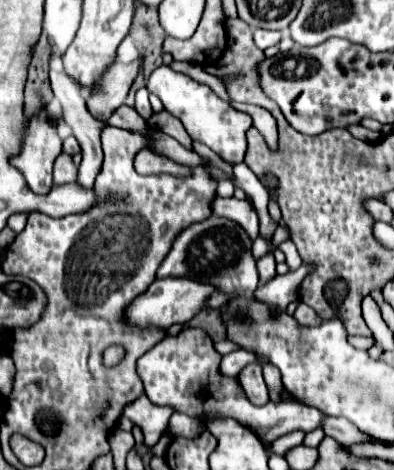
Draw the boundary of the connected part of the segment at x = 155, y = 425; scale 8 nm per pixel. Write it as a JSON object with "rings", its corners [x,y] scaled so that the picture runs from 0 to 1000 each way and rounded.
{"rings":[[[355,840],[345,853],[325,857],[310,874],[315,887],[325,887],[335,900],[345,900],[360,921],[365,921],[365,951],[391,951],[406,934],[406,926],[421,917],[426,909],[426,891],[442,879],[437,866],[406,866],[391,862],[371,840]]]}

